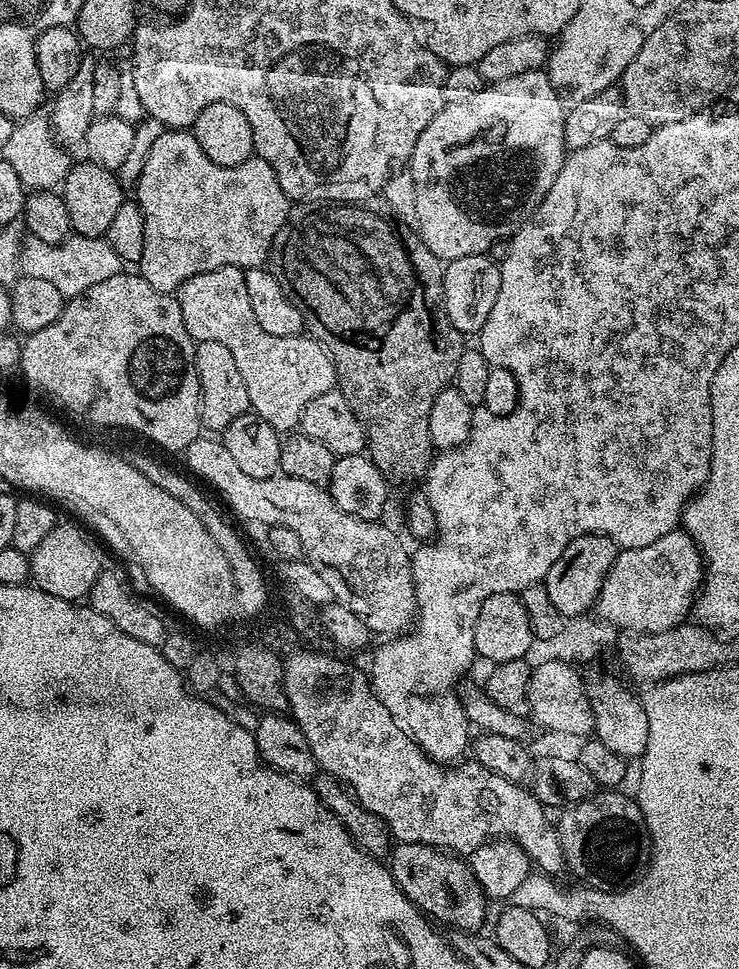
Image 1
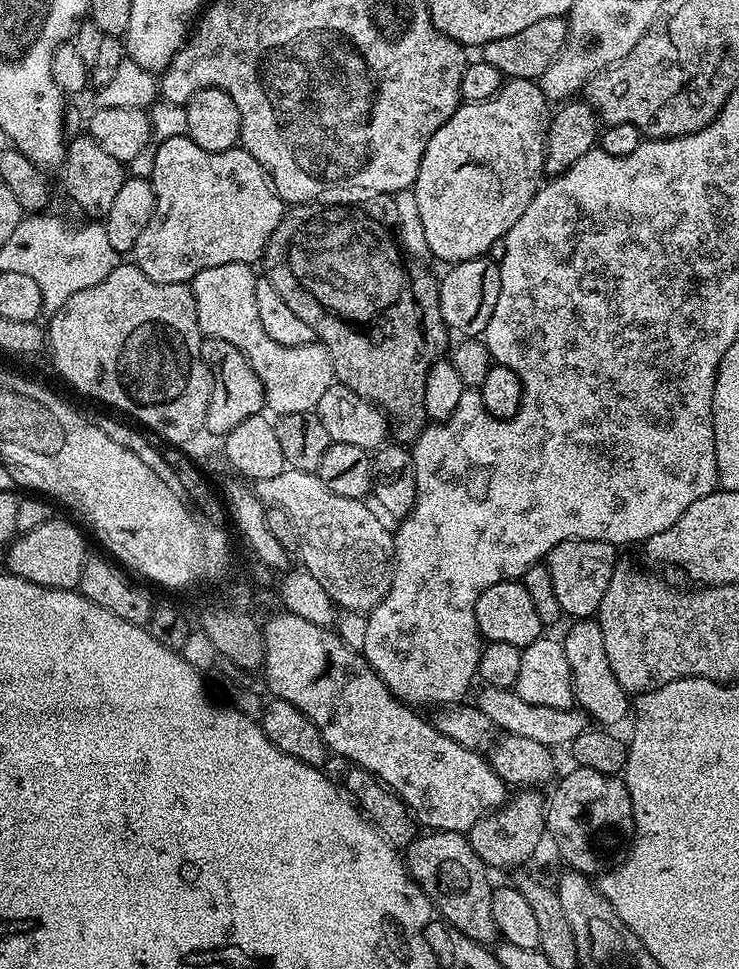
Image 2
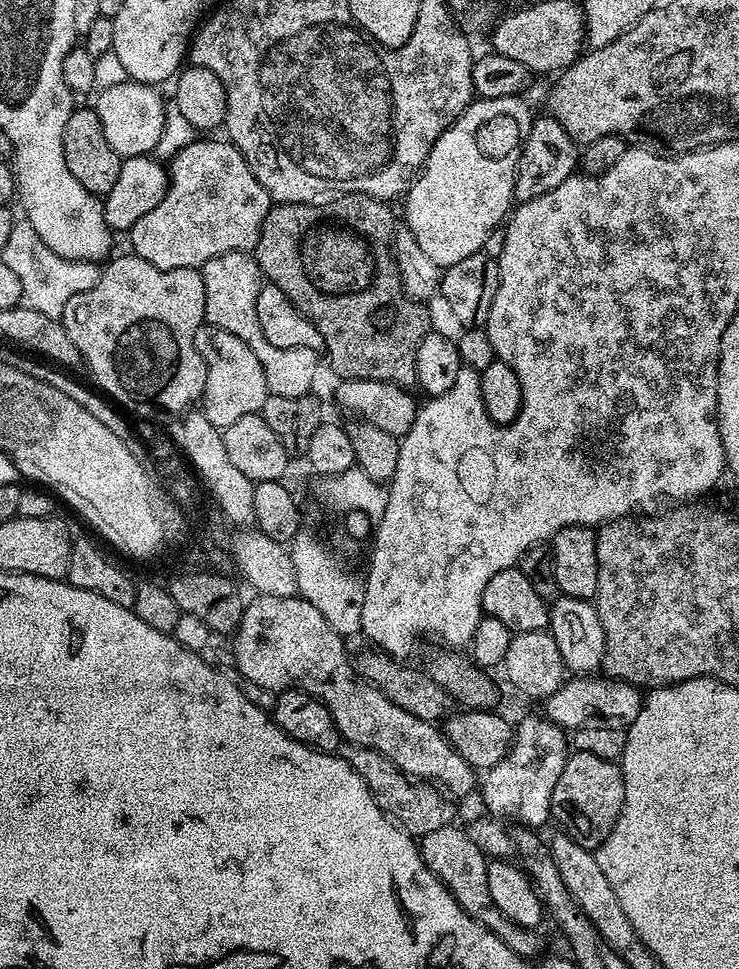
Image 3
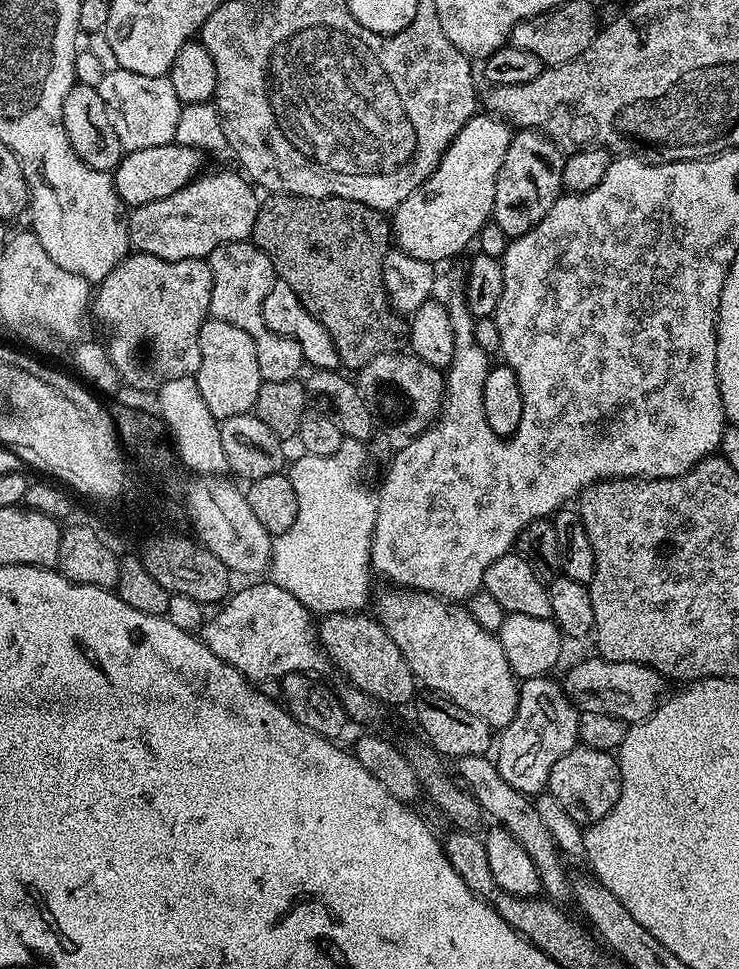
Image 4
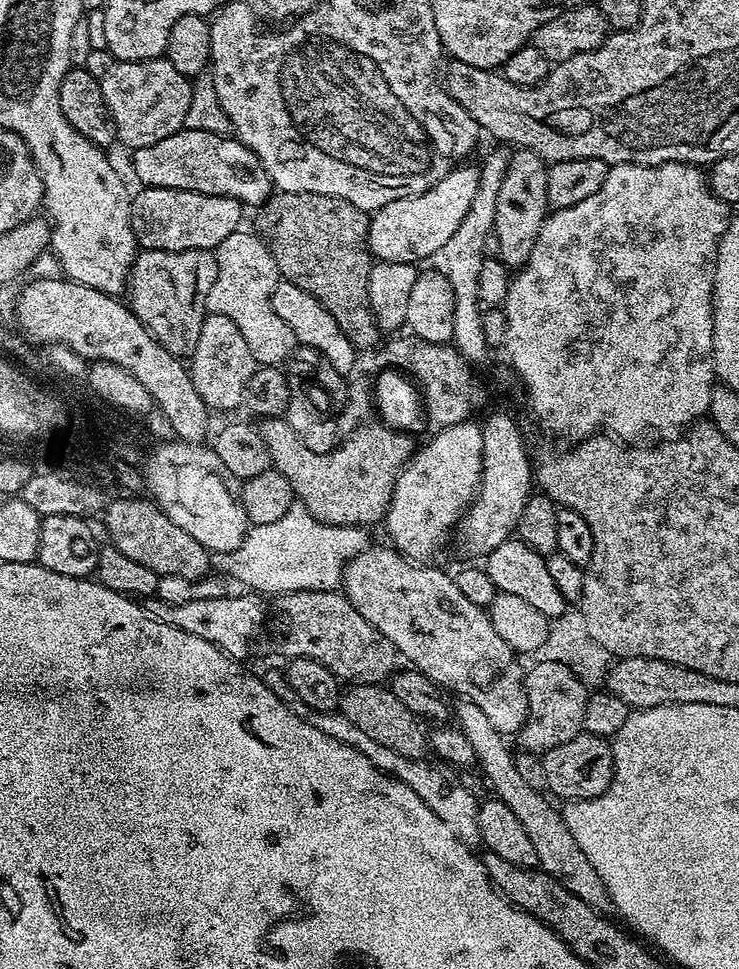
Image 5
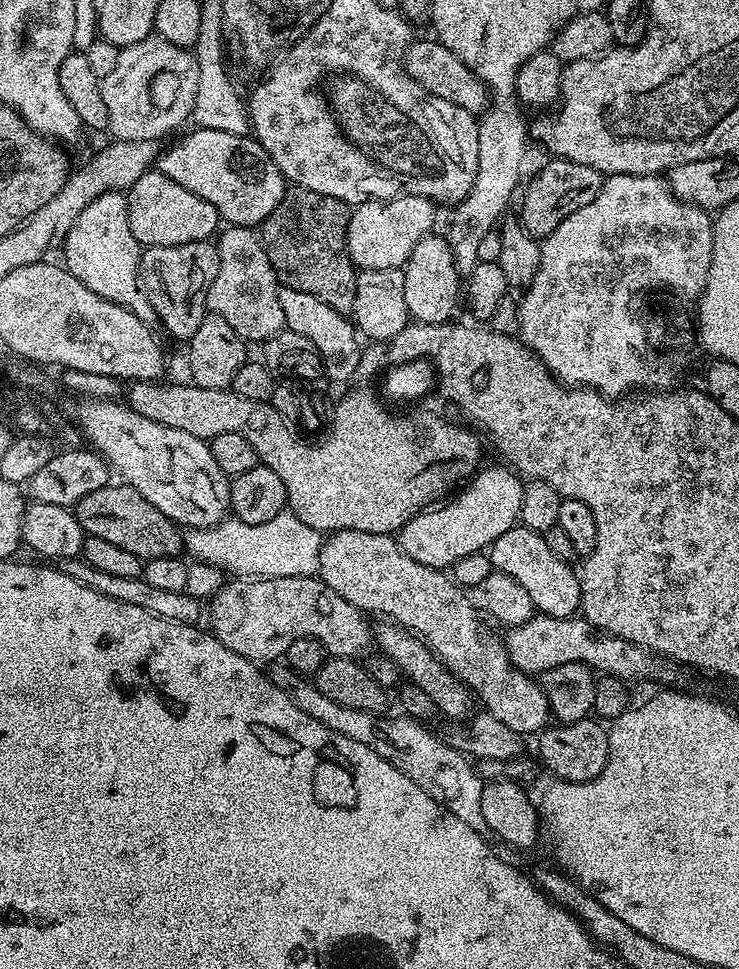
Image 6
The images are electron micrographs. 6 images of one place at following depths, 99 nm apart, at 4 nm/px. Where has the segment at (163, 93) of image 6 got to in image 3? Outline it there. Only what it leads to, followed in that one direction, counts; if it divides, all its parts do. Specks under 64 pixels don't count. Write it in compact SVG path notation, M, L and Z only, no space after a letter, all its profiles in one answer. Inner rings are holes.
M125 79L124 84L112 84L109 88L99 89L100 97L94 101L106 142L121 158L146 156L155 153L162 138L166 105L157 89L151 84L139 84L136 80Z

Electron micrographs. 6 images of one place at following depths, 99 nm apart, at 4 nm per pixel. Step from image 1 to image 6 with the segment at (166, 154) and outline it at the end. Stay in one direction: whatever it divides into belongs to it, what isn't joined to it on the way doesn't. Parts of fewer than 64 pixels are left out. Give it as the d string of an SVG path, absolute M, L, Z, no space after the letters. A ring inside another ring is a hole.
M158 170L142 174L142 178L127 189L126 195L130 234L134 234L136 241L144 248L182 246L186 242L212 240L222 224L218 210L214 210L210 202L198 198L198 194L190 194L186 186L178 186L174 178L166 178L166 174Z

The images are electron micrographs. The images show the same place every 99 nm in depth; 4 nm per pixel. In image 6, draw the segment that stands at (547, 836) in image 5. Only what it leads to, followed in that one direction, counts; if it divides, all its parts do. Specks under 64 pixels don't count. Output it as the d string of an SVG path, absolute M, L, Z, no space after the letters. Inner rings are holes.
M380 622L374 628L375 647L386 658L390 658L400 667L403 679L419 686L429 698L434 698L437 713L450 716L454 720L464 720L473 715L472 700L474 704L473 692L464 685L458 677L453 674L446 665L440 661L432 652L431 648L420 639L419 635L402 628L398 624L391 622Z

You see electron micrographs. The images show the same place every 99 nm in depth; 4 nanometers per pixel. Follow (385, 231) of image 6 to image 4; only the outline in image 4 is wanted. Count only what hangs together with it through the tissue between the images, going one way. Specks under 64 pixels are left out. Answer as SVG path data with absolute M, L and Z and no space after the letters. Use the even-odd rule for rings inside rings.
M472 116L444 152L434 174L430 174L428 181L418 190L414 190L414 194L407 196L391 213L390 232L394 237L395 247L414 258L437 262L436 260L448 260L451 256L458 255L468 243L472 244L492 215L494 182L498 182L498 169L502 167L502 158L506 158L506 150L513 135L513 129L499 116Z

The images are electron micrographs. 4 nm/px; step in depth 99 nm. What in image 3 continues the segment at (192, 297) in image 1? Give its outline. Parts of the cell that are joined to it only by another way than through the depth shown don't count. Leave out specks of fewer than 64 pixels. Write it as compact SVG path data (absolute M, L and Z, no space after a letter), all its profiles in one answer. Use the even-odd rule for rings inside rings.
M246 252L218 254L218 258L210 258L210 262L204 264L200 273L206 286L205 321L215 328L230 330L230 334L242 338L242 342L246 342L246 346L254 350L258 362L262 362L262 374L266 374L269 393L282 398L302 398L309 395L313 391L312 383L316 380L318 354L302 346L273 346L266 334L262 334L262 326L258 326L258 290L266 281L255 255Z

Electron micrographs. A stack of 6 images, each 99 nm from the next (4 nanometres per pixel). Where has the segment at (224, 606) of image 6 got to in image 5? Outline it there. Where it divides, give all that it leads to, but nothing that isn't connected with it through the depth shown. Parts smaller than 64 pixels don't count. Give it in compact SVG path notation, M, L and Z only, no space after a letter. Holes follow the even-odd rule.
M310 590L309 592L286 592L279 597L276 609L271 609L270 624L272 620L272 644L284 655L284 658L305 656L322 662L337 678L344 682L357 684L384 684L397 671L398 653L396 647L386 638L386 634L374 630L358 610L349 602L343 591L323 592Z

